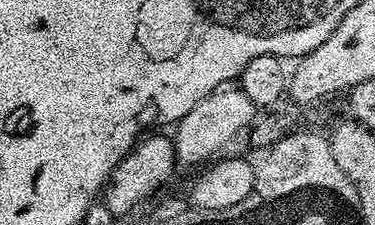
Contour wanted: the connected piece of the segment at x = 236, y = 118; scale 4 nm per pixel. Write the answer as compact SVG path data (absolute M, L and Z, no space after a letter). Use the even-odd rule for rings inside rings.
M225 86L212 92L191 114L177 121L175 131L172 133L173 149L178 161L184 164L201 164L212 161L220 148L225 148L241 131L248 129L255 119L255 109L251 98L241 92L240 87ZM213 156L213 157L212 157ZM205 160L205 161L204 161Z

